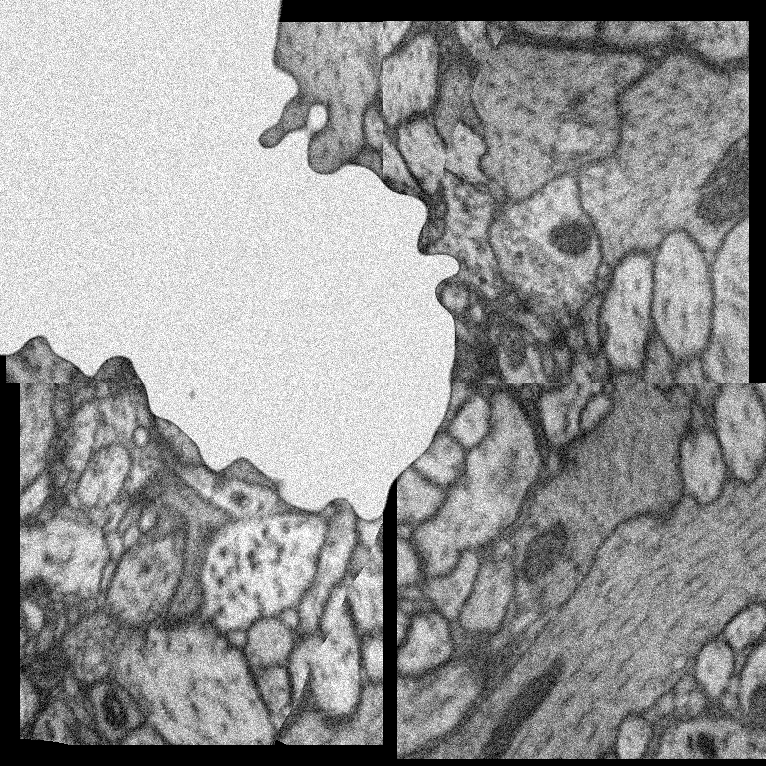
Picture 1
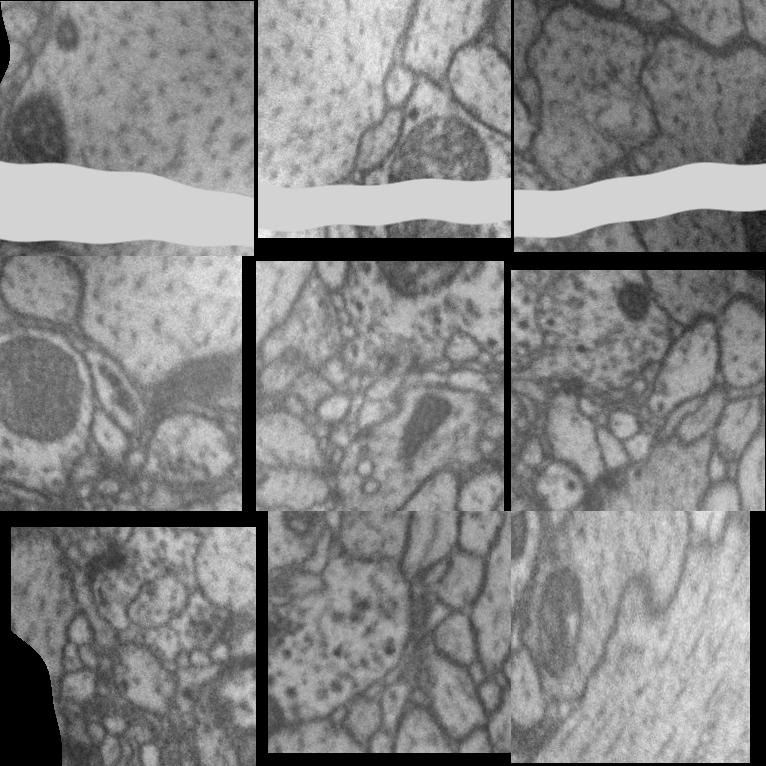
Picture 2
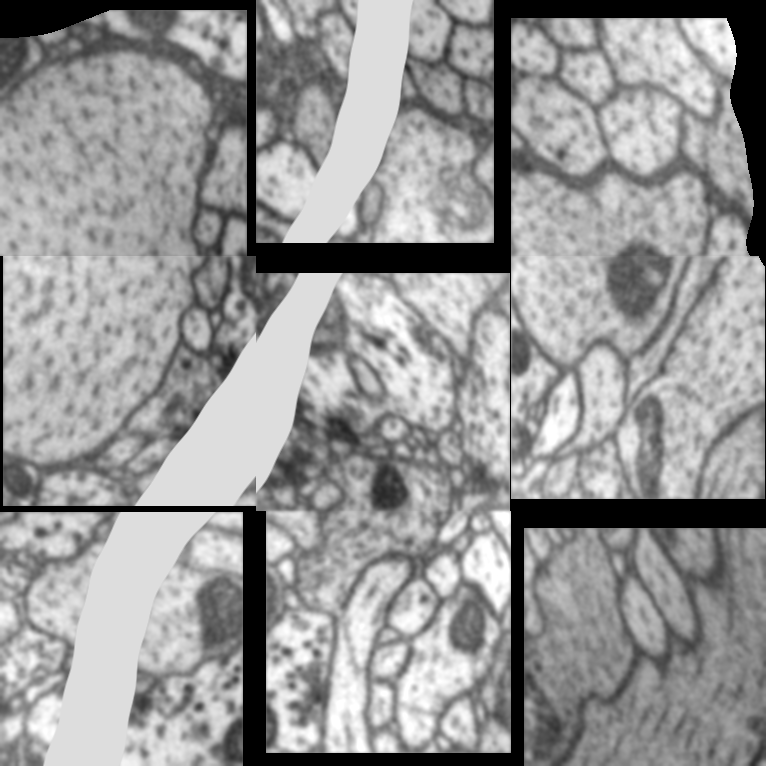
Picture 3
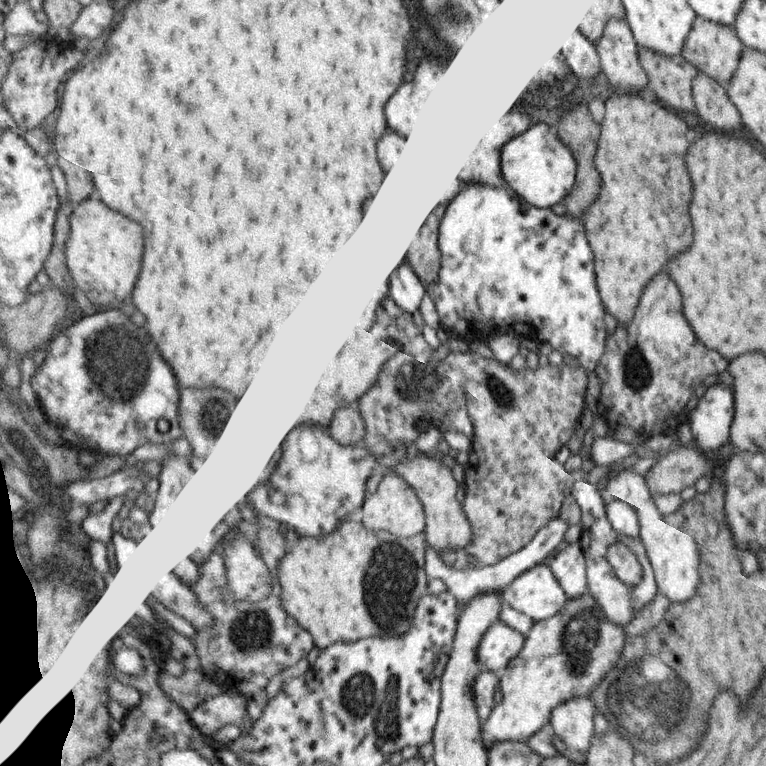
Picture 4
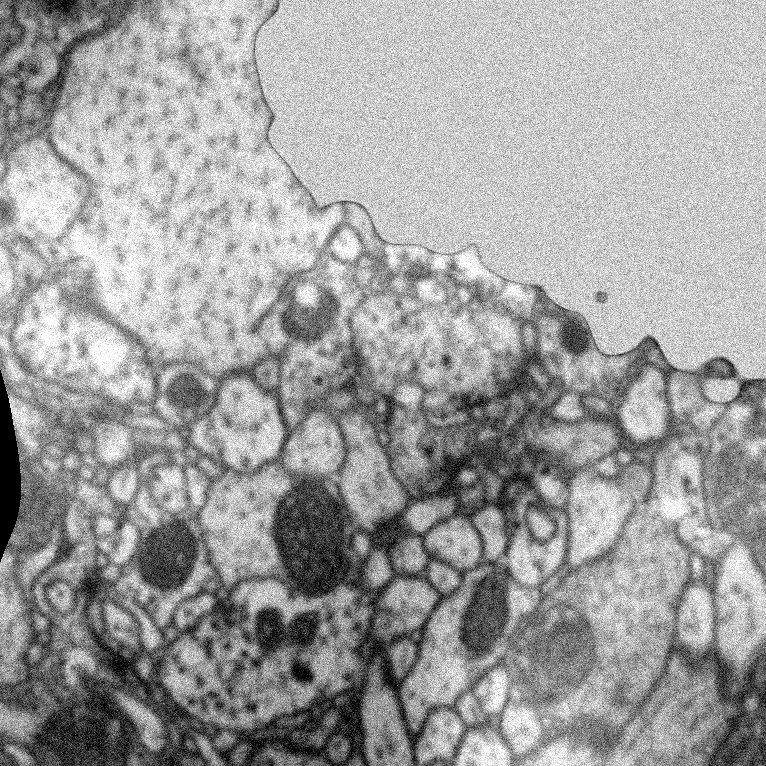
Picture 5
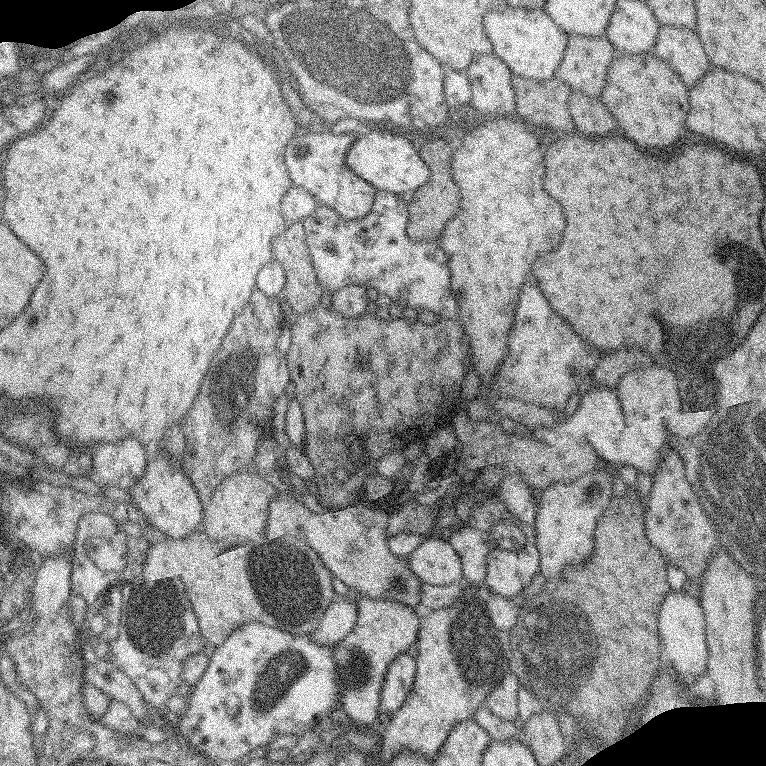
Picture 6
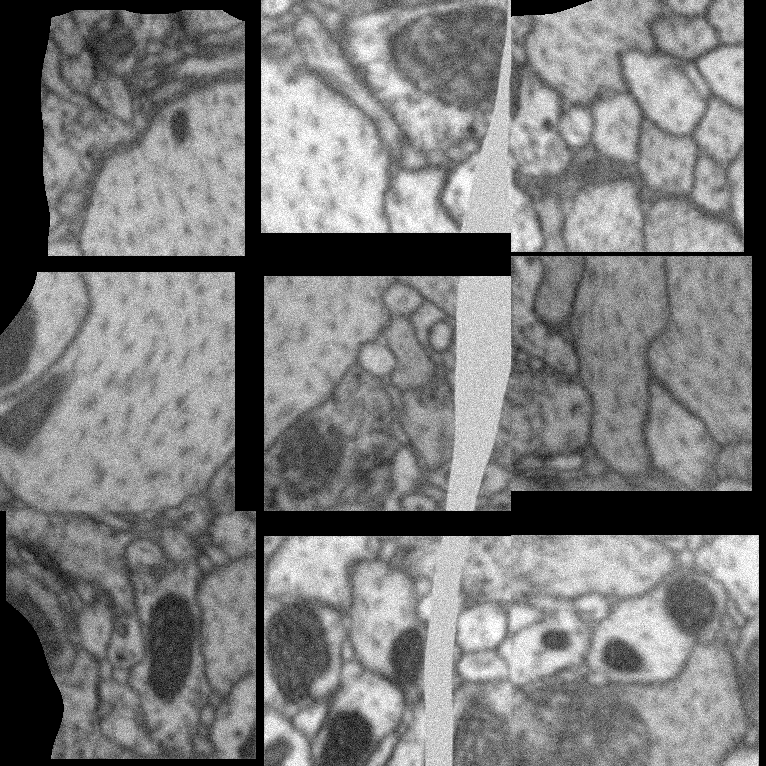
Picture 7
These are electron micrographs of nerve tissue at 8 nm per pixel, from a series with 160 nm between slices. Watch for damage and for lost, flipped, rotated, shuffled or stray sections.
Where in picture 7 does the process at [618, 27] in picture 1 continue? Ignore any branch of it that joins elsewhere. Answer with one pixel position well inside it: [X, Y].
[708, 190]

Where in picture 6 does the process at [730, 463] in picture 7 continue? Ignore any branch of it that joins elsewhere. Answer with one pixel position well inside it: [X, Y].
[615, 364]

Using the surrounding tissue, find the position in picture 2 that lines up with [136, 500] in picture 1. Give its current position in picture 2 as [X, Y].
[194, 620]

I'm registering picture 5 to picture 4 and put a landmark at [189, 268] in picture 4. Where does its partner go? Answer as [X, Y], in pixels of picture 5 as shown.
[139, 214]

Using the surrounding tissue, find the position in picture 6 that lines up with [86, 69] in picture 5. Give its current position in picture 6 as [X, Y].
[26, 161]

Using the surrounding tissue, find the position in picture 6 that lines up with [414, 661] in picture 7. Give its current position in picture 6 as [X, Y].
[407, 598]

